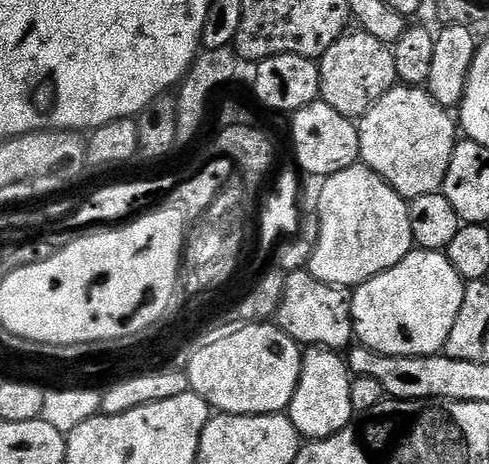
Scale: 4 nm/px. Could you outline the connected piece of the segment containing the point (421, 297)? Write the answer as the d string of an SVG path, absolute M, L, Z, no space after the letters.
M412 250L406 254L404 261L400 261L400 265L392 265L392 269L353 288L350 312L354 318L354 339L380 355L439 354L446 346L448 333L452 333L452 325L456 325L456 313L460 313L460 305L464 305L465 288L466 283L456 269L452 269L443 252Z

